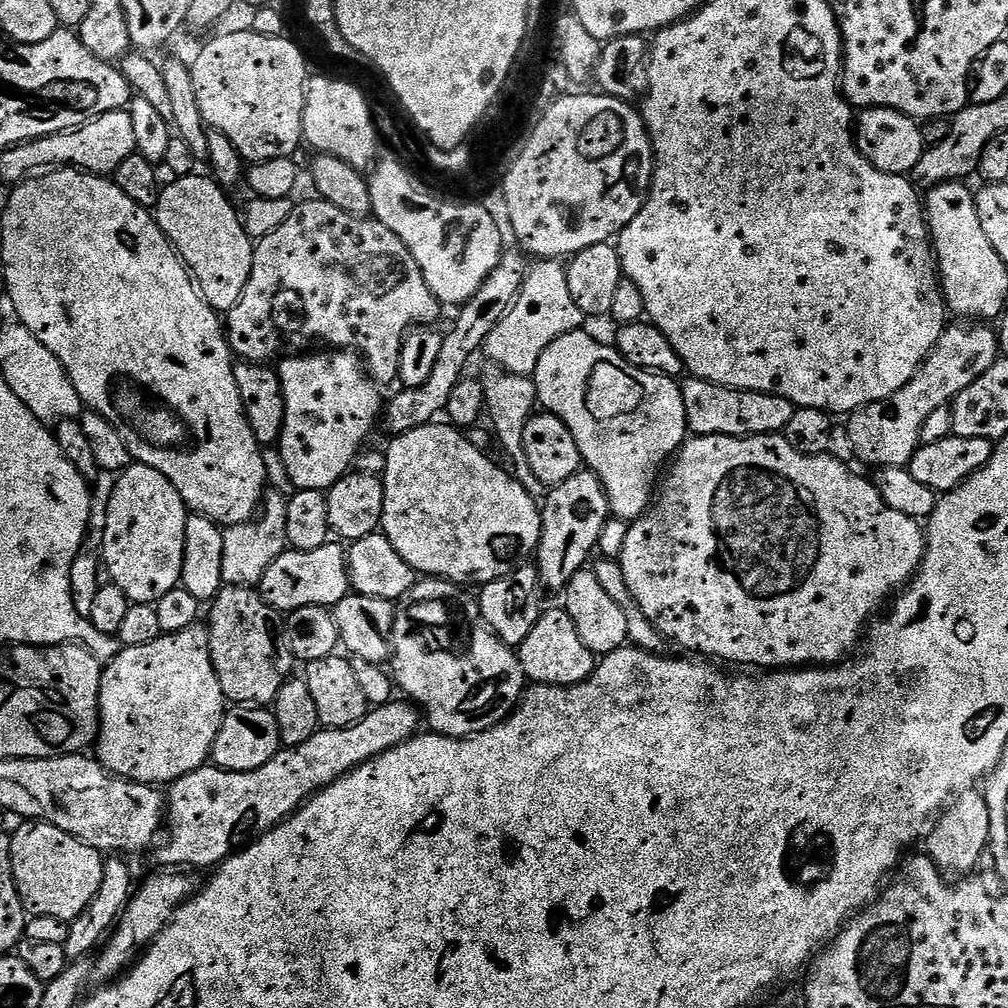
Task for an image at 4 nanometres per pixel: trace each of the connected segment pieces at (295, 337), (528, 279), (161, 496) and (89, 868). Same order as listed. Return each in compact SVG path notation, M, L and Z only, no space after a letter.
M319 198L311 199L305 204L297 203L293 207L290 218L286 218L286 222L282 222L282 226L278 226L278 230L266 234L266 238L255 241L252 250L252 269L250 278L246 282L246 290L242 290L242 298L238 298L238 302L226 314L228 347L241 361L262 364L272 362L272 359L275 361L281 355L279 352L283 350L284 344L289 344L292 350L308 350L311 349L308 347L311 346L312 340L321 340L324 343L321 345L327 346L329 349L347 350L359 354L366 365L368 375L376 381L377 385L385 386L384 384L392 383L395 385L400 374L400 359L405 337L409 332L421 326L432 326L437 323L435 320L439 318L440 311L442 311L440 299L433 294L430 286L426 286L426 278L422 274L418 262L414 262L414 254L410 254L410 250L406 250L402 238L398 238L398 234L394 234L394 230L386 230L386 226L382 226L382 222L378 222L374 218L366 220L356 218L354 214L346 214L346 210L338 210L338 206L334 206L330 202Z
M540 258L533 264L536 265L533 268L531 265L527 269L524 285L516 295L515 302L498 322L498 326L494 326L494 330L490 330L482 349L483 355L488 355L500 367L497 369L503 370L510 376L531 377L538 366L538 358L542 358L546 346L558 342L558 338L562 338L566 334L581 331L586 324L586 317L582 314L582 310L578 310L577 304L574 303L574 297L570 294L570 282L566 282L567 267L559 259Z
M134 462L115 477L112 497L108 500L108 513L104 516L104 544L102 540L102 564L106 576L128 595L134 604L155 604L170 590L180 584L184 547L186 546L186 522L190 509L178 490L154 466Z
M24 822L12 837L12 865L25 913L70 922L98 894L105 857L78 838L43 822Z

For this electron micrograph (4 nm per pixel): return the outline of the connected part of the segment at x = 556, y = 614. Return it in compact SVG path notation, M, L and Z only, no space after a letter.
M556 606L549 610L541 611L534 630L522 642L518 649L520 665L525 677L533 685L545 684L551 688L573 688L583 680L592 677L592 672L598 663L598 657L586 650L582 638L578 638L578 630L574 626L574 618L564 611L563 607Z

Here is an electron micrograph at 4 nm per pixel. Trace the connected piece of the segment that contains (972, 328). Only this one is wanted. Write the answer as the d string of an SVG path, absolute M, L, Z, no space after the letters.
M956 322L953 328L952 325L945 327L936 349L902 390L885 400L866 404L847 417L846 429L859 463L873 464L876 470L911 465L912 455L921 445L920 435L922 426L926 426L926 418L930 418L938 406L955 400L970 382L982 378L1001 355L997 333L988 328L991 327L984 322Z

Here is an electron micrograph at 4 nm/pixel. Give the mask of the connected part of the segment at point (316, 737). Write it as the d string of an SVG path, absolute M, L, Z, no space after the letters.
M393 702L391 704L381 704L375 710L369 711L367 716L362 718L362 722L358 722L349 728L326 728L321 727L317 730L311 738L306 742L302 742L293 748L281 747L280 751L276 753L274 758L270 758L270 762L266 762L266 766L258 766L258 770L250 770L249 772L227 772L225 768L218 768L215 766L205 766L194 770L190 774L186 774L182 778L173 780L166 792L166 832L168 828L169 840L161 846L157 847L156 860L168 870L192 870L188 868L208 868L207 870L215 869L217 866L224 863L233 852L245 847L249 843L250 837L259 838L264 833L269 832L270 829L276 828L283 820L287 820L292 813L297 812L307 800L311 800L321 788L329 788L335 780L342 779L348 772L354 771L358 766L362 766L368 760L375 760L376 757L381 756L383 752L388 752L391 748L397 748L398 745L406 743L417 735L422 728L422 716L418 711L417 705L412 702L404 702L408 704L399 704Z

